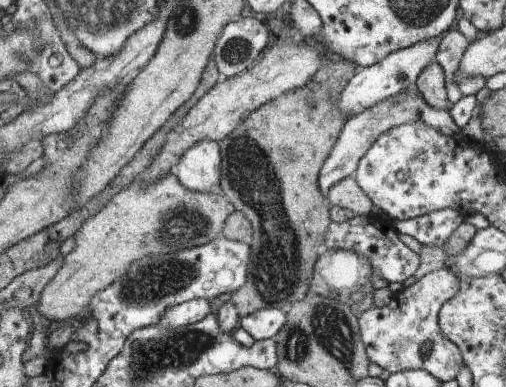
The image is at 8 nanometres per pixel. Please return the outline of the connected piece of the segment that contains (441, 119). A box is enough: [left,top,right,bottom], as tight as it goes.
[319,90,462,197]

